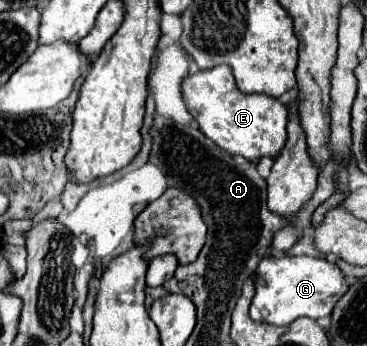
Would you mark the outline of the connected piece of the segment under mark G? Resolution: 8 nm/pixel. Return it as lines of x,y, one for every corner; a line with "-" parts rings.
264,257
256,269
256,295
250,305
250,317
254,321
270,325
288,325
298,317
320,319
330,315
340,297
348,291
348,283
338,265
320,257
292,257
282,259

